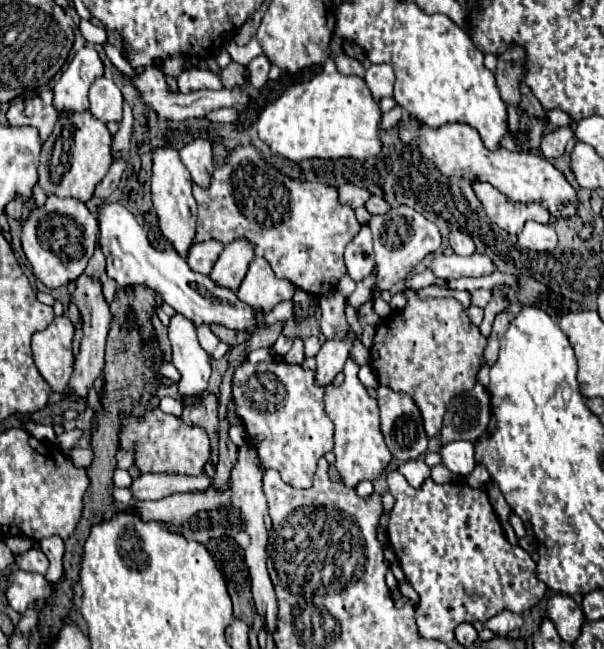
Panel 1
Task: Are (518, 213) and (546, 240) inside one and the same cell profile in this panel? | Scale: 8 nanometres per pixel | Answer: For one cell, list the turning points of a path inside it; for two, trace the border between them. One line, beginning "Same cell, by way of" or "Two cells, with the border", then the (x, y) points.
Two cells, with the border (515, 237), (522, 231), (522, 228), (524, 227), (524, 224), (526, 224), (526, 222), (534, 221), (539, 222), (540, 224), (549, 224), (552, 222)

